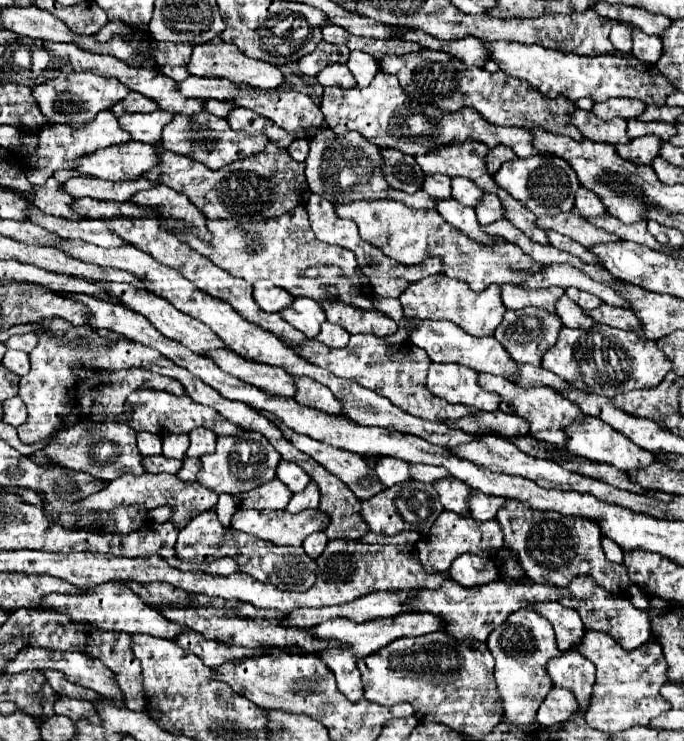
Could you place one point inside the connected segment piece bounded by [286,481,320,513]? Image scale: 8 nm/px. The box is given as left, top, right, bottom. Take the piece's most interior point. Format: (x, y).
(309, 497)

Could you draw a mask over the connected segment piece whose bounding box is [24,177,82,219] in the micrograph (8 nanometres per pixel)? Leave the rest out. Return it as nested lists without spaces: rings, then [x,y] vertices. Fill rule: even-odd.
[[[50,177],[42,187],[34,187],[34,191],[24,197],[30,199],[30,203],[36,209],[40,209],[48,215],[58,215],[58,217],[66,217],[66,219],[82,219],[82,215],[78,215],[70,209],[70,203],[74,199],[66,191],[62,191],[62,185],[54,177]]]

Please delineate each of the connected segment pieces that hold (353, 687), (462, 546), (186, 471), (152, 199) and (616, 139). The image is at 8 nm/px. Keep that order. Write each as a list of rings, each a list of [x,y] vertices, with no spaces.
[[[406,613],[406,615],[386,617],[386,619],[372,619],[370,623],[354,623],[350,619],[340,619],[338,617],[338,619],[330,619],[326,623],[314,625],[314,627],[306,627],[304,631],[308,635],[314,635],[316,639],[334,639],[334,641],[342,643],[342,647],[328,647],[326,651],[318,651],[316,655],[334,673],[338,689],[348,697],[348,701],[356,703],[364,697],[362,679],[360,679],[360,671],[358,671],[358,661],[362,661],[364,657],[380,651],[382,647],[386,647],[390,641],[394,641],[398,637],[420,637],[420,635],[426,635],[426,633],[440,631],[440,627],[442,627],[442,619],[438,619],[436,615]]]
[[[442,511],[438,515],[438,519],[434,521],[434,525],[426,533],[422,533],[416,547],[418,547],[420,563],[422,563],[424,571],[446,573],[458,555],[472,553],[472,555],[488,555],[490,557],[490,555],[494,555],[494,551],[498,547],[502,547],[502,543],[504,543],[502,529],[496,519],[478,523],[472,517],[460,517],[460,515],[454,515],[452,511]]]
[[[184,459],[182,467],[176,475],[178,475],[178,479],[182,479],[186,483],[194,483],[198,469],[200,469],[200,459]]]
[[[158,185],[154,189],[148,191],[138,191],[138,195],[130,197],[132,203],[138,205],[152,205],[152,207],[160,207],[162,209],[162,217],[170,217],[170,219],[184,219],[186,223],[190,223],[194,229],[194,233],[202,239],[208,241],[210,233],[206,229],[206,215],[202,211],[198,211],[186,195],[180,195],[176,191],[172,191],[170,187]]]
[[[576,107],[570,123],[574,127],[578,127],[584,137],[598,141],[598,143],[616,145],[616,143],[628,143],[630,141],[626,135],[626,119],[602,121],[592,111],[584,111],[584,109]]]

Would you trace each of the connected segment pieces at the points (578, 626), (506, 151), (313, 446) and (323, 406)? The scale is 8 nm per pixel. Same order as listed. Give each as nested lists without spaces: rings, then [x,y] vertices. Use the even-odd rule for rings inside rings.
[[[558,601],[532,603],[530,607],[554,625],[556,643],[558,643],[560,651],[568,651],[580,643],[580,639],[584,635],[584,625],[582,625],[578,611],[562,607],[562,603],[558,603]]]
[[[492,147],[486,155],[486,167],[488,167],[488,173],[494,175],[498,171],[498,167],[508,161],[508,159],[514,159],[514,151],[510,151],[510,147]]]
[[[258,411],[262,415],[266,415],[266,419],[270,419],[274,425],[278,425],[278,429],[284,433],[284,437],[300,451],[304,451],[306,455],[314,457],[320,465],[324,465],[332,475],[336,475],[340,481],[344,481],[358,499],[368,499],[370,495],[376,495],[378,491],[382,491],[382,485],[378,481],[374,481],[374,487],[364,489],[358,485],[358,479],[368,475],[368,467],[364,463],[364,459],[360,455],[354,455],[350,451],[342,451],[336,447],[330,447],[328,443],[320,443],[316,439],[310,439],[308,435],[298,435],[296,431],[290,431],[290,427],[286,427],[284,423],[278,423],[278,417],[270,415],[268,411]]]
[[[294,375],[294,385],[296,385],[296,391],[294,391],[294,399],[306,407],[312,407],[312,409],[320,409],[320,411],[326,411],[330,415],[336,415],[336,413],[342,413],[342,407],[340,403],[336,401],[336,397],[332,395],[332,391],[322,385],[322,383],[316,383],[314,379],[306,379],[306,377],[296,377]]]

